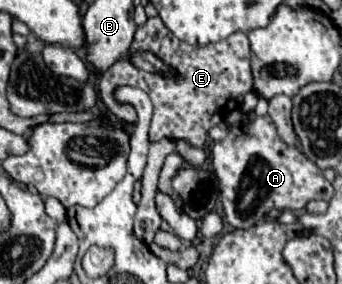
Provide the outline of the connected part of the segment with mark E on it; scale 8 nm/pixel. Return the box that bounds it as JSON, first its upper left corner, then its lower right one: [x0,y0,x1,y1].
[99,16,253,148]

